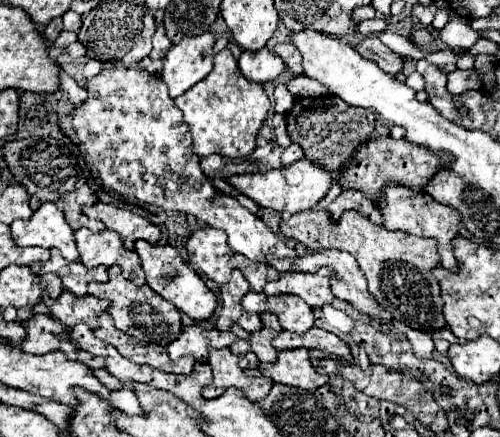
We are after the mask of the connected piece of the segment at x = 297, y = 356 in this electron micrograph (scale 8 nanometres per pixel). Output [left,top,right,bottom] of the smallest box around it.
[258,347,328,389]

